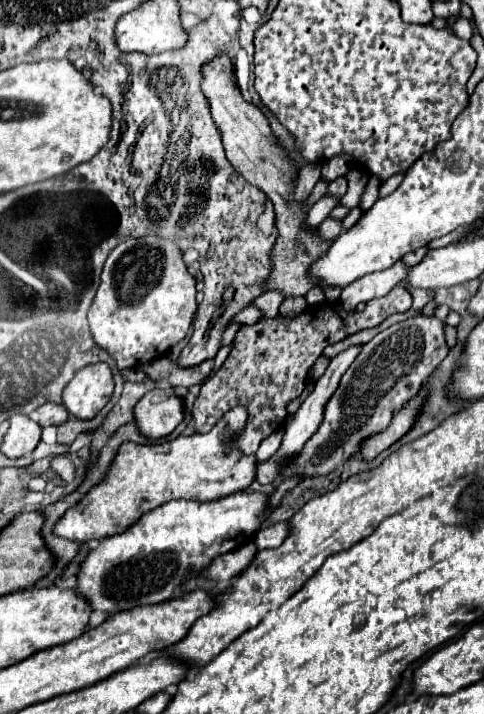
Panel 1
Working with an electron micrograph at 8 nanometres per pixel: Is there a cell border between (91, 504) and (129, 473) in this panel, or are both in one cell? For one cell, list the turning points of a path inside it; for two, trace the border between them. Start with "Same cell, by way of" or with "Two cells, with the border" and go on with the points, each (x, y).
Same cell, by way of (130, 476)

